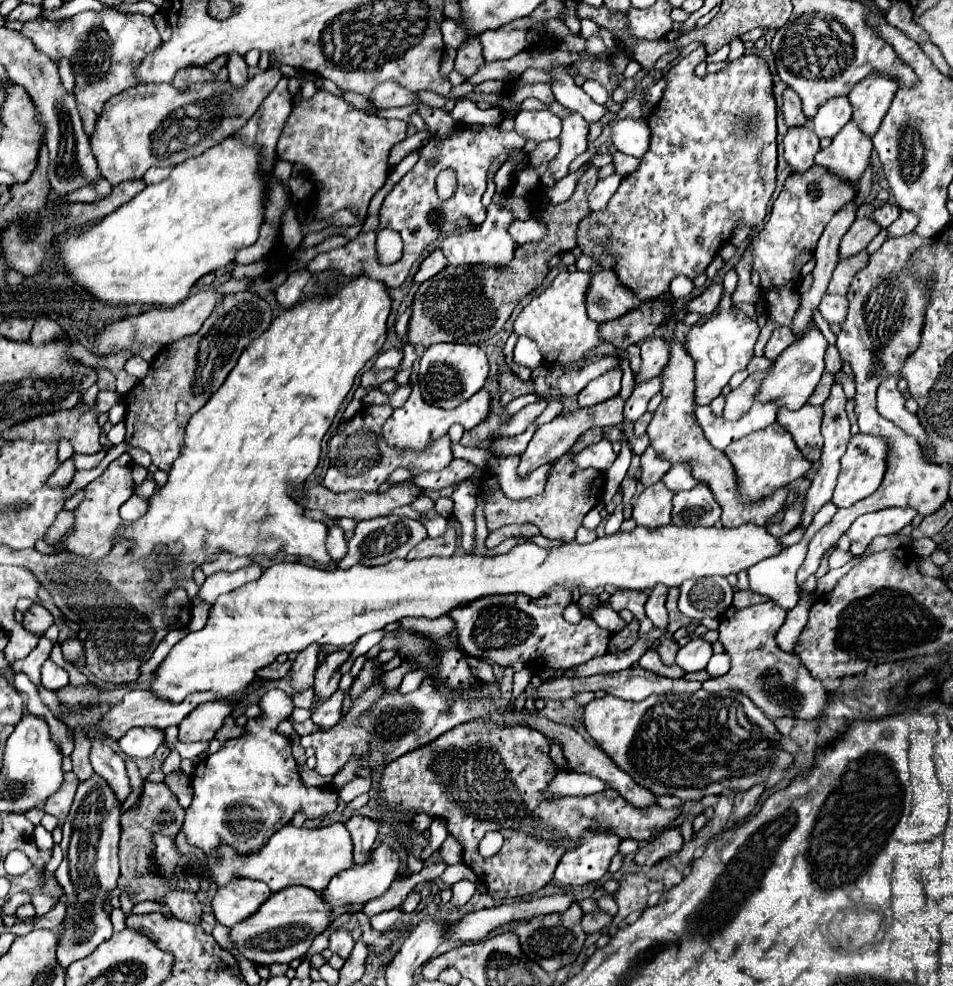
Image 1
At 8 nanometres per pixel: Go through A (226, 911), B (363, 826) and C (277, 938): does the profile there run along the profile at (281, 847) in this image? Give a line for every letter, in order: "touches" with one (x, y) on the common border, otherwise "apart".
A: touches (247, 878)
B: touches (352, 842)
C: touches (297, 884)

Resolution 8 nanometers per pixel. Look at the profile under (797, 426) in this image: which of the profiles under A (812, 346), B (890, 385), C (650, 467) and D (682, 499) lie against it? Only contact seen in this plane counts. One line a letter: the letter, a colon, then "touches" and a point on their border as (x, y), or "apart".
A: touches (790, 409)
B: apart
C: apart
D: apart

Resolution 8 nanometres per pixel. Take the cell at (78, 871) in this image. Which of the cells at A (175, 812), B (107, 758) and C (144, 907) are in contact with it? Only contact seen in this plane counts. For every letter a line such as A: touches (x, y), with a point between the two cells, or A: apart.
A: touches (117, 851)
B: touches (109, 787)
C: apart

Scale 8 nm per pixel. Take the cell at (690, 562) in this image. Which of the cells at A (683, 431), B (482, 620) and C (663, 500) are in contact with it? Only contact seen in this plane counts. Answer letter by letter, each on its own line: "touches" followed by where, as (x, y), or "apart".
A: touches (755, 525)
B: touches (483, 598)
C: touches (655, 526)

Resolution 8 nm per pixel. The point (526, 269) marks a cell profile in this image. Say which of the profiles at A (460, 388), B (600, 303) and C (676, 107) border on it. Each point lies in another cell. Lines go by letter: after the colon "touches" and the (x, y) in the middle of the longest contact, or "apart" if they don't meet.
A: touches (453, 342)
B: apart
C: touches (576, 231)

